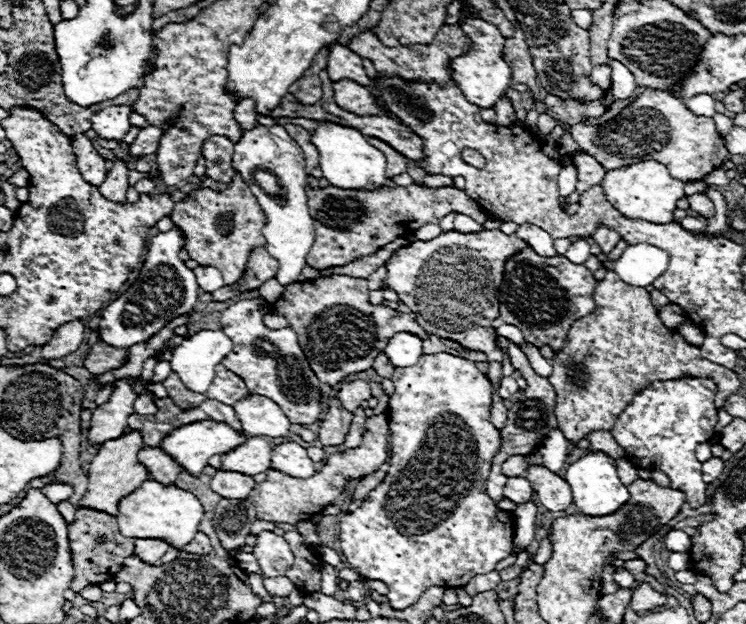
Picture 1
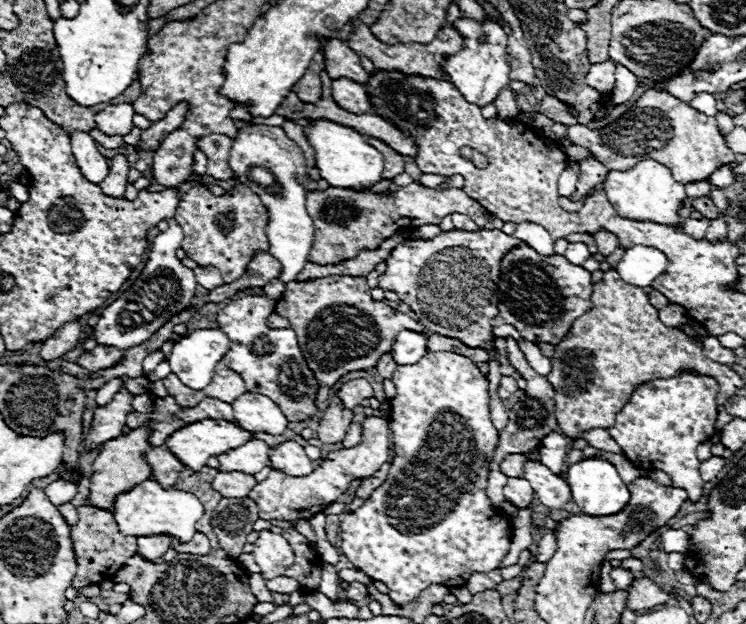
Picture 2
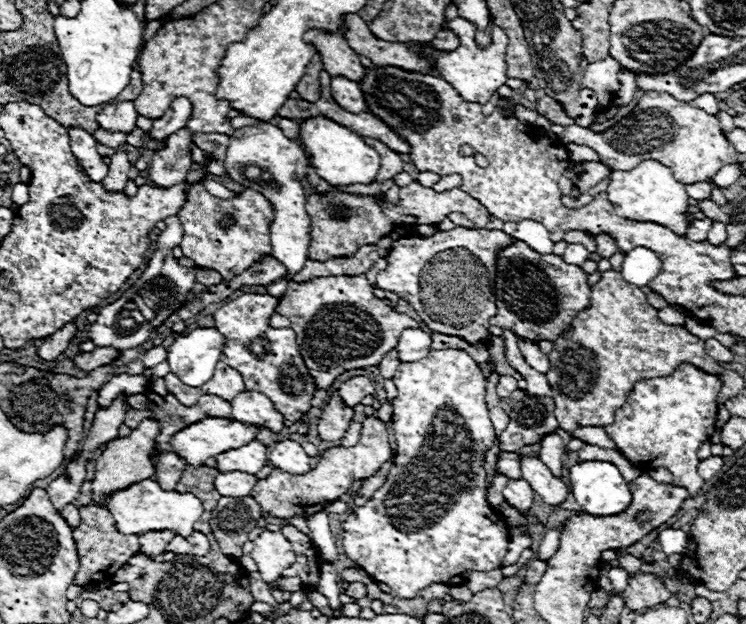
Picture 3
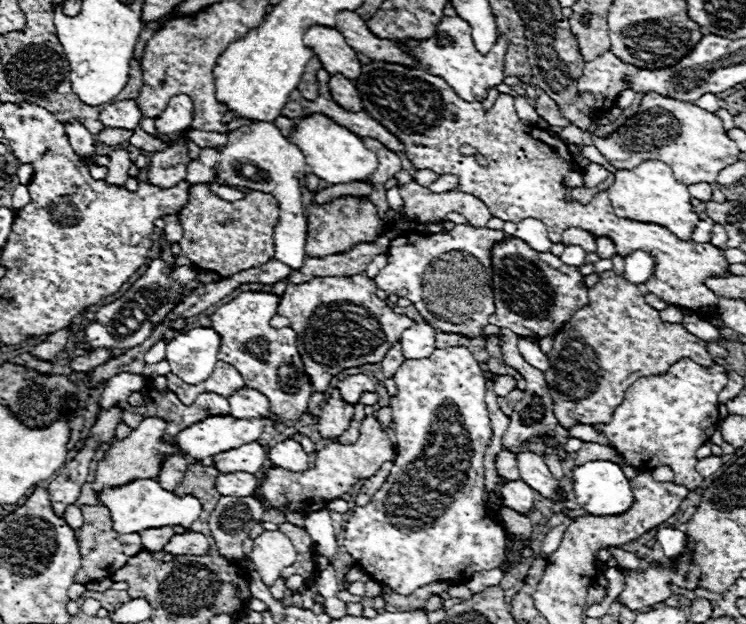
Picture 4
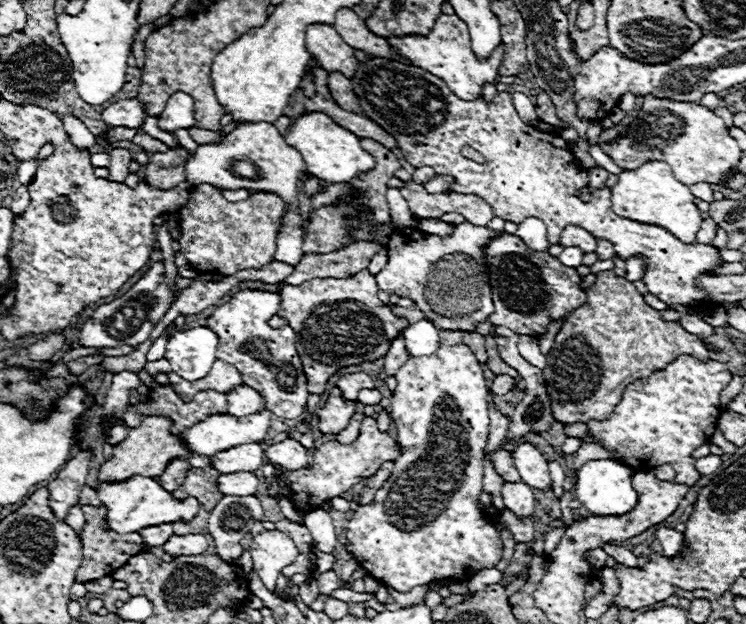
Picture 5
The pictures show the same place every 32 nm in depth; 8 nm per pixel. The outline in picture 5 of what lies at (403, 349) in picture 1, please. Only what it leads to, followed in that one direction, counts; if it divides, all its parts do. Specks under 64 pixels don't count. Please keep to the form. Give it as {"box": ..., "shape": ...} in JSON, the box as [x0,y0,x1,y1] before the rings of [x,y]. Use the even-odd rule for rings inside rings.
{"box":[404,320,440,356],"shape":[[[420,320],[410,324],[404,330],[404,342],[406,342],[406,350],[412,356],[426,356],[438,350],[440,346],[440,328],[434,326],[434,322],[430,320]]]}

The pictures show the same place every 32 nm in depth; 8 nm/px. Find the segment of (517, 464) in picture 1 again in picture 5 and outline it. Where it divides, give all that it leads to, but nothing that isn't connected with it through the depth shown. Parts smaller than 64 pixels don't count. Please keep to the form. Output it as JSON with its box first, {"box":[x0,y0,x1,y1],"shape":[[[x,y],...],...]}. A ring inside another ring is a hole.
{"box":[488,450,522,482],"shape":[[[496,450],[496,452],[488,452],[492,466],[496,470],[498,476],[502,476],[504,482],[522,482],[518,470],[514,468],[514,462],[510,458],[510,454],[506,450]]]}

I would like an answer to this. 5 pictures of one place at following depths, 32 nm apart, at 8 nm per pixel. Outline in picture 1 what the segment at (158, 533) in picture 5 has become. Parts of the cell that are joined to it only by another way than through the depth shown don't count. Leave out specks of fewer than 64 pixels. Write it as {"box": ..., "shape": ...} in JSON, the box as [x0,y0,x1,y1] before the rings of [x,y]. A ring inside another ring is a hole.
{"box":[136,538,170,564],"shape":[[[140,538],[136,540],[136,556],[140,556],[148,564],[158,564],[158,560],[166,554],[170,544],[160,538]]]}

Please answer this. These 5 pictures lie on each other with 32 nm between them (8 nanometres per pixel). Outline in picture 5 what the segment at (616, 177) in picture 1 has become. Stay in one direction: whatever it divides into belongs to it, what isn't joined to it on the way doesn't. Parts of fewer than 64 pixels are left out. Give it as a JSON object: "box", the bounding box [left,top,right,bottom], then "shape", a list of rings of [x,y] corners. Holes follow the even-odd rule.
{"box":[612,162,704,242],"shape":[[[646,162],[636,170],[624,170],[618,178],[618,184],[612,186],[612,210],[616,210],[616,214],[672,230],[672,234],[676,234],[682,242],[696,242],[696,232],[704,220],[702,212],[694,204],[696,198],[690,188],[674,178],[666,162]]]}

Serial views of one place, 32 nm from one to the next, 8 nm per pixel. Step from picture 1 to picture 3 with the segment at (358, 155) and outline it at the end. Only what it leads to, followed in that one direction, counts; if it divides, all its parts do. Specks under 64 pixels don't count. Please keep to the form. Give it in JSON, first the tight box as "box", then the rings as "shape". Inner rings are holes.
{"box":[298,116,380,186],"shape":[[[314,116],[314,118],[302,120],[298,138],[304,144],[304,152],[310,156],[308,162],[314,168],[314,172],[332,186],[356,184],[356,182],[370,184],[378,174],[380,156],[364,144],[364,138],[324,116]]]}

